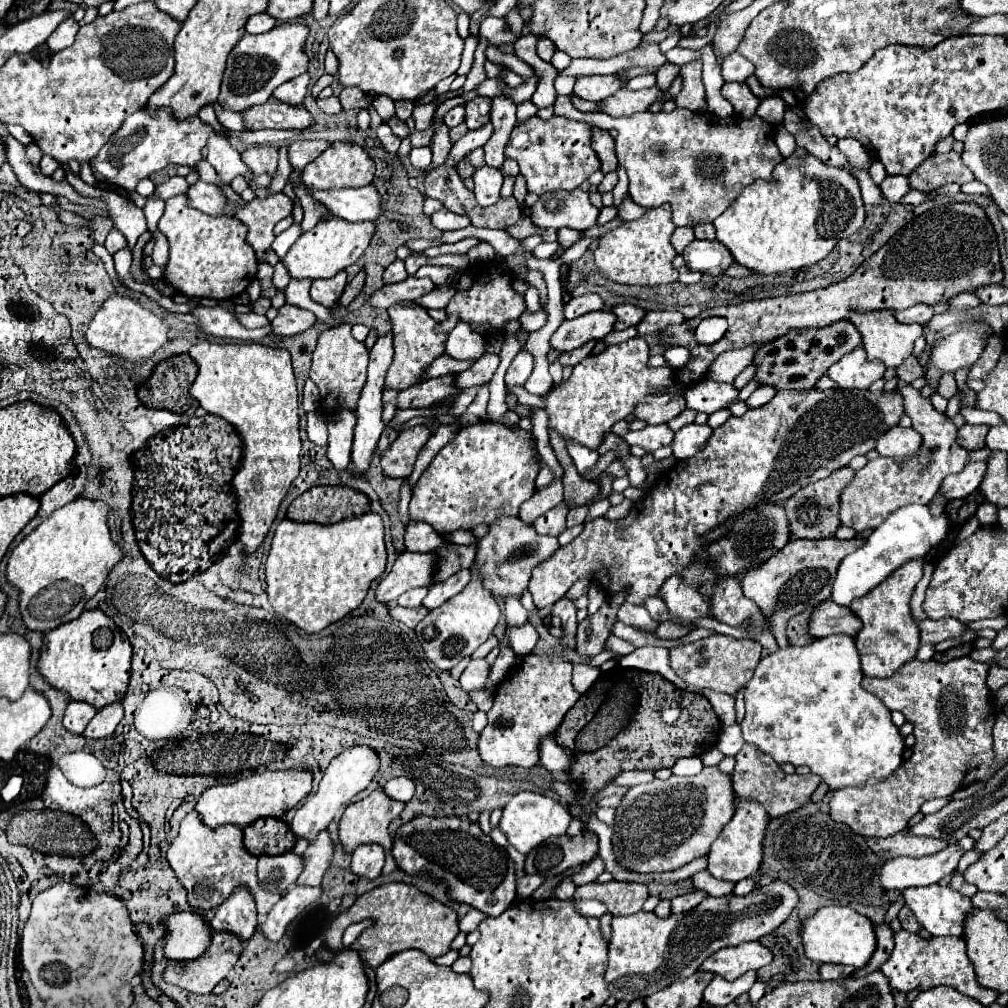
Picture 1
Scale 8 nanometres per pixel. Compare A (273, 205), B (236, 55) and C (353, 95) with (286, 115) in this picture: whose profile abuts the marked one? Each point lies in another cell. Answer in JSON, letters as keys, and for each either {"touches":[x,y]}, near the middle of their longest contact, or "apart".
{"A":"apart","B":{"touches":[257,105]},"C":"apart"}

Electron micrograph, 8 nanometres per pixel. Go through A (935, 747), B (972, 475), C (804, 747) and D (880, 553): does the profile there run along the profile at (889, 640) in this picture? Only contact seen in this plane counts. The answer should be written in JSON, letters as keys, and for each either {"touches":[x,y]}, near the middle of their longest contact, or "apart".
{"A":{"touches":[893,673]},"B":"apart","C":{"touches":[859,656]},"D":{"touches":[885,579]}}

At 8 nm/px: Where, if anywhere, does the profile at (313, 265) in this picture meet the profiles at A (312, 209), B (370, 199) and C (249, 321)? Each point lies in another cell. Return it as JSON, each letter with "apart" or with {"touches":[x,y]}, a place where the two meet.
{"A":{"touches":[312,228]},"B":{"touches":[351,221]},"C":"apart"}

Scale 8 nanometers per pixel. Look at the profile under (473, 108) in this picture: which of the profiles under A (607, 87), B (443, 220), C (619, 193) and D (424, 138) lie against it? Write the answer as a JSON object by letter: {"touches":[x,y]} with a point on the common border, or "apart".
{"A":"apart","B":"apart","C":"apart","D":"apart"}

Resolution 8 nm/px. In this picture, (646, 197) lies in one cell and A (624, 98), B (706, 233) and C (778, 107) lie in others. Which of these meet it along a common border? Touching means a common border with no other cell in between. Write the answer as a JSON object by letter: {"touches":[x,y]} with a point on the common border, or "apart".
{"A":{"touches":[622,116]},"B":{"touches":[702,222]},"C":{"touches":[765,120]}}

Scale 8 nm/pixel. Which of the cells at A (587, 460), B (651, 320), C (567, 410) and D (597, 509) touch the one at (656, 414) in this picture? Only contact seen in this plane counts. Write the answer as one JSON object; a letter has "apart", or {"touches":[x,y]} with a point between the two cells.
{"A":"apart","B":"apart","C":{"touches":[642,399]},"D":"apart"}

